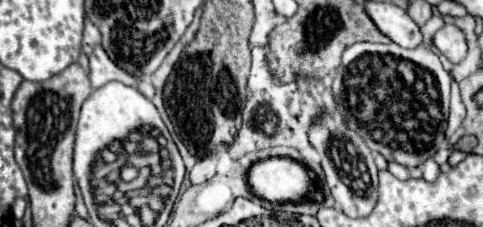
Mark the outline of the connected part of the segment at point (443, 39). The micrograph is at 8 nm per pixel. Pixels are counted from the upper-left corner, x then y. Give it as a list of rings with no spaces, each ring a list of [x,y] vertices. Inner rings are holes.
[[[445,25],[441,31],[437,31],[433,35],[433,43],[453,63],[459,63],[465,57],[465,53],[467,53],[465,37],[455,25]]]

